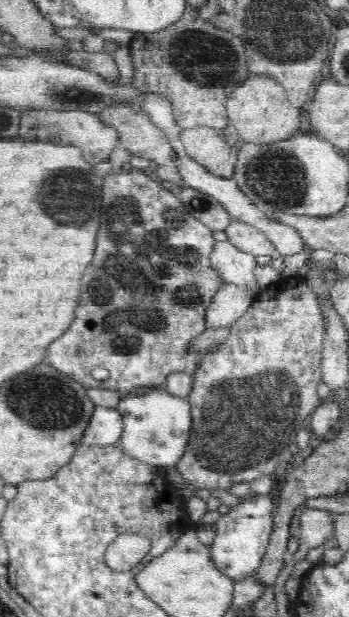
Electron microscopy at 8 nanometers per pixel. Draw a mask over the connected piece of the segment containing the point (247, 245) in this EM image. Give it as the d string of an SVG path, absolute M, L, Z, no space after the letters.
M240 220L231 221L224 231L227 234L227 240L243 252L253 254L254 257L261 255L280 257L279 252L265 234L250 224Z

